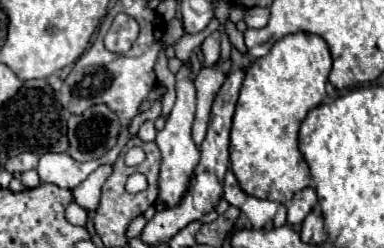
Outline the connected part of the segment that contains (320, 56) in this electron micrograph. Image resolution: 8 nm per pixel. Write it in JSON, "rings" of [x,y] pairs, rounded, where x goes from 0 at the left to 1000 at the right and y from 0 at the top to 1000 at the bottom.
{"rings":[[[813,133],[734,149],[698,222],[651,262],[599,536],[599,665],[641,786],[750,819],[766,778],[802,754],[807,690],[776,601],[776,520],[797,456],[844,407],[859,278],[854,181]]]}

